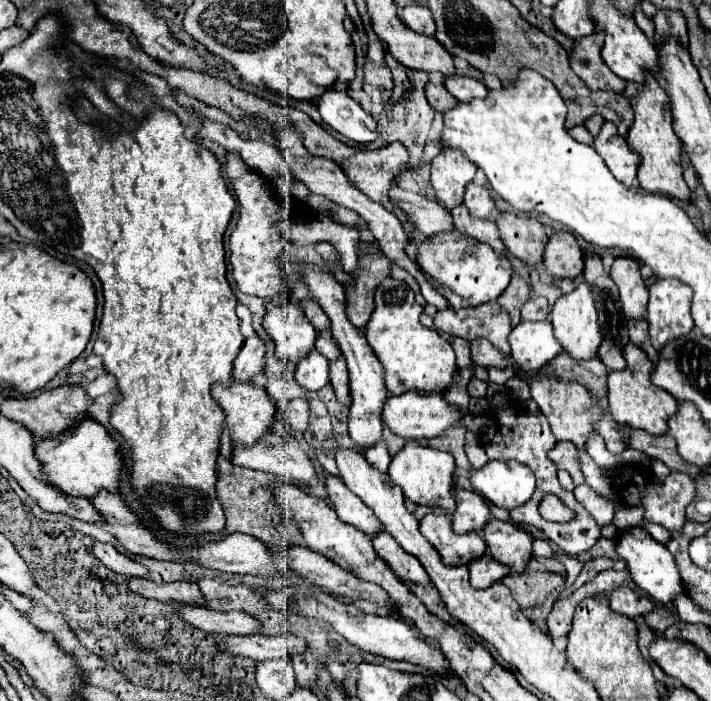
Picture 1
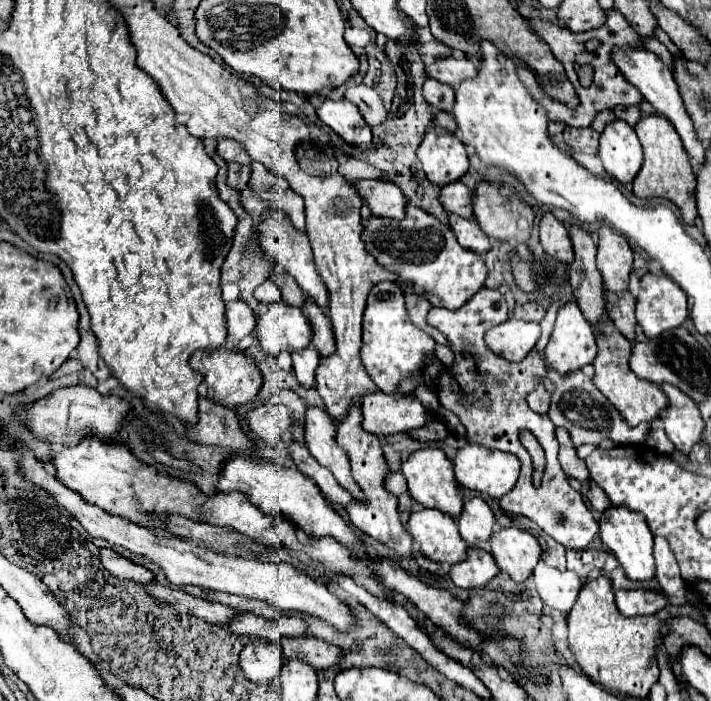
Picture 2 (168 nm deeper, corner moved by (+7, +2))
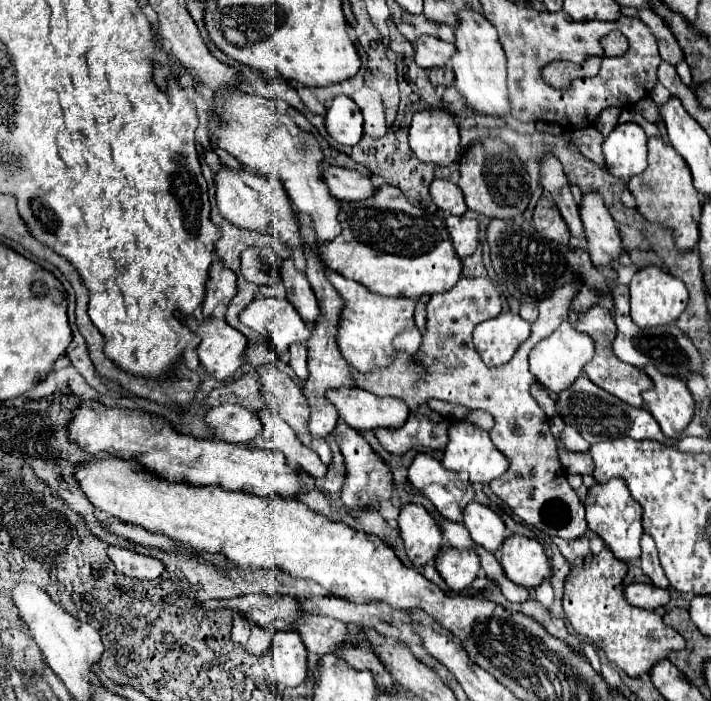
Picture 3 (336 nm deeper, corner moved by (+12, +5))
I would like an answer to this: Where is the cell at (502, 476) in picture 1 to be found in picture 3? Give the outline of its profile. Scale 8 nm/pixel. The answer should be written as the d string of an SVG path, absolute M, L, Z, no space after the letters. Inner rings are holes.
M456 421L450 425L442 463L450 471L466 471L470 475L470 481L480 485L490 483L492 479L500 477L508 469L508 459L504 459L504 455L494 447L494 443L490 441L490 435L468 421Z

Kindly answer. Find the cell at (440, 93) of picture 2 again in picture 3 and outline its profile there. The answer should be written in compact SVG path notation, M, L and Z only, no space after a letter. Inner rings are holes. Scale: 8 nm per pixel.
M442 65L442 67L434 67L432 71L430 71L430 83L434 85L434 87L440 87L440 85L452 85L454 83L454 71L452 71L452 67L448 67L448 65Z

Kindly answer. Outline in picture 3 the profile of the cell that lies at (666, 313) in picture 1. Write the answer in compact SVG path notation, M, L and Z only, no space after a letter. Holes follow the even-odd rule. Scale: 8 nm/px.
M644 267L630 281L630 317L638 327L668 325L680 317L688 305L688 289L682 279L666 273L662 267Z

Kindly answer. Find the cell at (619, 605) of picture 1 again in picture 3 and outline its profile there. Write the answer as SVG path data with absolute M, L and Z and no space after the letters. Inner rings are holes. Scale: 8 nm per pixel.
M628 585L626 599L634 607L658 609L658 607L668 605L670 593L668 593L668 589L658 589L654 585Z

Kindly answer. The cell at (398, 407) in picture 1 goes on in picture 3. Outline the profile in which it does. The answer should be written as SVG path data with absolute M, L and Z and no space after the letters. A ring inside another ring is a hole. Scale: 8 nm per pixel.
M358 387L328 389L326 399L338 409L340 419L352 429L400 427L408 419L408 407L396 397L378 397Z

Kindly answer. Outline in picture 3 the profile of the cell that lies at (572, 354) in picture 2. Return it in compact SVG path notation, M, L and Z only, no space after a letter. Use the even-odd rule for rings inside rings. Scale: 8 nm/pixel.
M564 321L550 337L542 339L532 349L532 353L530 353L530 373L546 389L550 389L554 393L560 393L566 387L570 387L582 375L582 367L592 355L594 355L592 339L584 333L578 333L568 321Z

